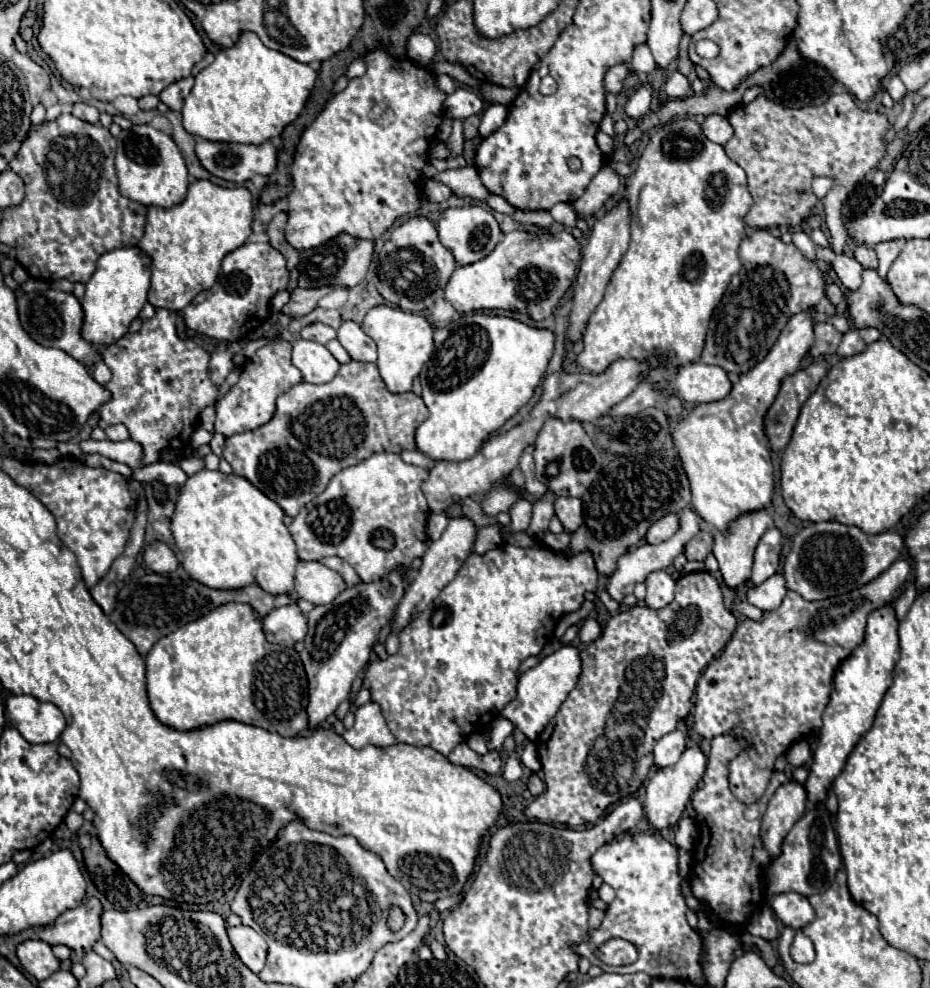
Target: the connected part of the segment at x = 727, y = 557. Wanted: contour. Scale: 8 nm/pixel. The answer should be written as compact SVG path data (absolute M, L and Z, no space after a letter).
M764 509L736 519L730 527L730 533L714 535L714 557L718 559L726 587L734 589L750 579L754 549L770 525L770 513Z

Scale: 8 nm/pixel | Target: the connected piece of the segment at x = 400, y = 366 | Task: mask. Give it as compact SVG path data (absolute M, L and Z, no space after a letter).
M374 307L368 311L368 315L362 321L362 329L368 337L374 339L376 347L378 347L378 369L380 369L380 377L386 383L386 389L390 393L408 393L412 391L412 383L414 379L420 375L420 369L424 367L424 363L428 361L432 349L434 349L434 341L432 341L432 333L434 327L430 325L428 319L402 311L398 307Z

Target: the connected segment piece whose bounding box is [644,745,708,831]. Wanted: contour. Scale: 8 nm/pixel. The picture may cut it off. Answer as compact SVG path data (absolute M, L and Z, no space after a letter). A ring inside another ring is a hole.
M690 745L686 747L686 751L682 753L680 761L676 765L670 767L662 767L656 771L656 775L650 779L648 787L646 787L646 799L644 799L644 809L646 809L646 819L650 823L650 827L654 829L664 829L670 825L676 825L686 809L686 803L690 801L690 795L694 793L696 785L700 783L704 771L706 771L706 755L702 753L702 749L698 745Z

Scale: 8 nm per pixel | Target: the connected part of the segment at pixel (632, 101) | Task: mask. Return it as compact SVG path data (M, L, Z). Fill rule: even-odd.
M642 83L640 87L634 89L634 93L628 97L626 101L626 115L634 121L642 119L648 111L650 111L650 103L652 103L652 95L654 95L654 87L650 83Z

